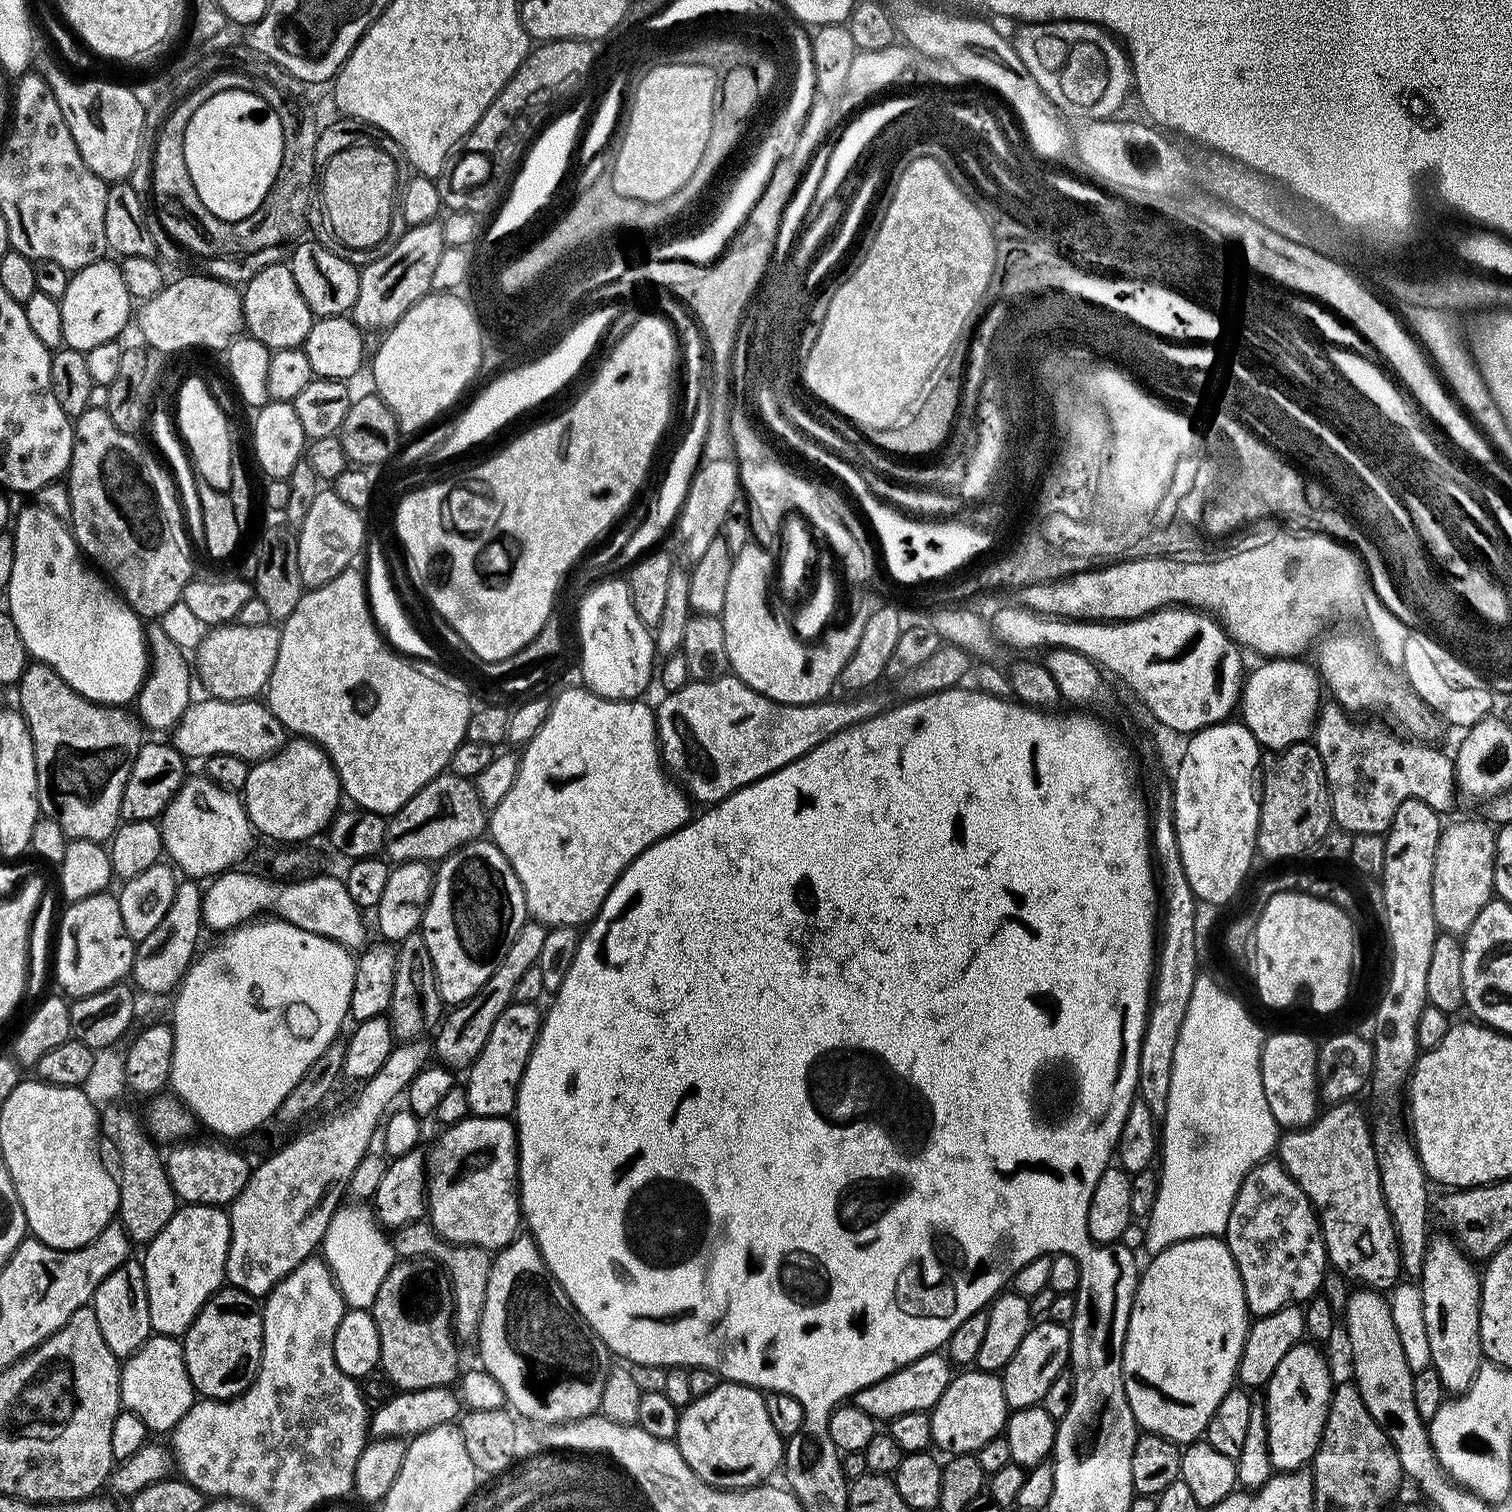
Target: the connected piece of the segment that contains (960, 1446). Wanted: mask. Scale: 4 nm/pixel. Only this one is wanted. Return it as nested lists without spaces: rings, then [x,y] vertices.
[[[968,1370],[965,1376],[953,1375],[948,1384],[948,1389],[938,1398],[938,1402],[931,1410],[928,1425],[932,1431],[932,1444],[940,1448],[953,1448],[956,1454],[975,1454],[980,1451],[986,1442],[997,1439],[1003,1433],[1005,1424],[1008,1423],[1010,1407],[1004,1393],[1004,1381],[999,1375],[979,1370]]]

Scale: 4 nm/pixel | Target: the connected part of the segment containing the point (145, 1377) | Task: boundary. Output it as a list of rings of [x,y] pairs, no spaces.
[[[153,1335],[123,1361],[120,1368],[120,1403],[153,1433],[171,1433],[176,1423],[191,1410],[194,1403],[192,1383],[186,1374],[181,1345],[173,1337]]]

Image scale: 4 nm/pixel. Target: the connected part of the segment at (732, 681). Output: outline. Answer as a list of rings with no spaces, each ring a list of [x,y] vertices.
[[[721,674],[710,680],[693,679],[667,699],[658,708],[659,715],[668,716],[673,712],[680,719],[688,735],[688,752],[700,767],[701,774],[708,779],[708,788],[700,792],[701,798],[707,802],[723,800],[731,792],[782,770],[790,762],[812,752],[814,746],[826,738],[852,724],[874,718],[886,708],[880,700],[872,700],[869,704],[848,704],[845,708],[829,702],[783,704],[766,698],[731,674]]]

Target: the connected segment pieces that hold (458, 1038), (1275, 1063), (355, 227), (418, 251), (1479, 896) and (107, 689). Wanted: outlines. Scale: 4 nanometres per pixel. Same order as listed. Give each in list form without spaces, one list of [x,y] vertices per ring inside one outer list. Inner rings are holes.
[[[535,922],[524,924],[518,938],[508,947],[508,951],[504,953],[500,963],[496,966],[496,973],[489,978],[486,986],[482,986],[478,995],[471,996],[465,1004],[455,1005],[443,1017],[439,1025],[441,1026],[440,1033],[437,1034],[436,1040],[434,1039],[434,1052],[437,1057],[440,1055],[440,1060],[446,1067],[464,1070],[475,1062],[480,1051],[484,1049],[484,1043],[488,1041],[494,1022],[507,1010],[508,1005],[513,1003],[516,983],[522,979],[528,968],[533,967],[539,961],[542,942],[547,933],[548,928],[543,924]]]
[[[1276,1032],[1273,1036],[1271,1033],[1264,1042],[1260,1069],[1266,1102],[1270,1102],[1276,1121],[1292,1130],[1303,1130],[1317,1119],[1317,1045],[1317,1041],[1312,1041],[1304,1032]]]
[[[357,144],[354,147],[348,147],[344,151],[339,151],[338,154],[331,158],[330,162],[323,167],[320,176],[320,194],[322,190],[322,202],[326,210],[326,223],[329,227],[329,231],[332,231],[334,235],[338,238],[340,242],[346,245],[347,248],[358,249],[360,251],[369,251],[378,248],[378,244],[382,243],[386,236],[390,232],[390,226],[392,224],[392,212],[394,216],[394,211],[396,208],[396,195],[398,192],[398,184],[396,188],[396,164],[393,158],[382,148],[382,146],[371,144]]]
[[[443,223],[419,224],[408,228],[405,233],[385,256],[377,255],[375,262],[361,271],[358,298],[354,302],[350,318],[362,330],[391,328],[423,296],[432,292],[434,269],[446,247]]]
[[[1487,819],[1460,820],[1440,833],[1434,862],[1434,918],[1441,933],[1463,937],[1474,918],[1494,899],[1496,887],[1496,833]]]
[[[43,506],[24,508],[17,516],[15,513],[14,524],[15,520],[14,570],[6,586],[6,608],[22,634],[29,657],[53,668],[75,692],[88,700],[117,706],[135,701],[150,667],[146,628],[140,625],[143,624],[141,617],[99,571],[89,567],[69,525],[55,512]]]

